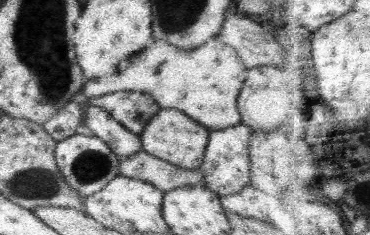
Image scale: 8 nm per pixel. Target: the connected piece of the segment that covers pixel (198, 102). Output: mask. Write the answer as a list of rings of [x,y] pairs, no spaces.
[[[213,37],[199,49],[189,51],[181,51],[167,43],[151,39],[149,45],[139,50],[137,55],[123,58],[114,76],[87,81],[82,86],[81,93],[87,98],[118,91],[147,93],[157,105],[161,105],[160,109],[179,109],[203,127],[220,130],[241,123],[237,111],[237,95],[243,81],[245,67],[239,61],[237,53],[225,45],[221,37]]]

